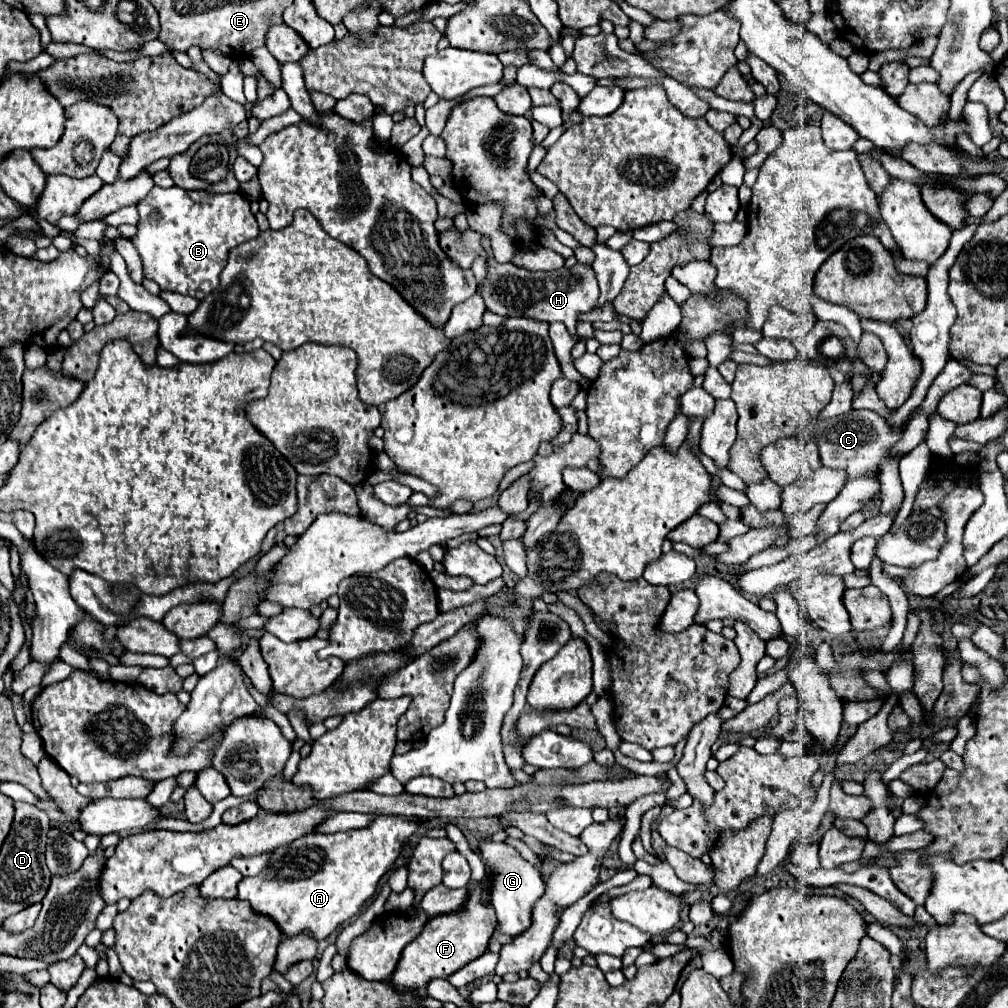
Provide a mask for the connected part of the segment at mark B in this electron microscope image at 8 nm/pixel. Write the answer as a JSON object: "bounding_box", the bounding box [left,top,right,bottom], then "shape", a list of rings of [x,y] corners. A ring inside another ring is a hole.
{"bounding_box":[132,186,260,300],"shape":[[[154,186],[152,192],[142,202],[138,202],[138,212],[140,224],[138,234],[132,238],[132,242],[144,260],[144,276],[154,280],[160,290],[186,294],[196,300],[202,300],[212,290],[216,290],[218,276],[228,262],[228,252],[234,246],[248,242],[260,234],[256,218],[250,212],[250,202],[240,192],[208,194],[204,190],[182,190],[178,186],[172,186],[168,190]]]}

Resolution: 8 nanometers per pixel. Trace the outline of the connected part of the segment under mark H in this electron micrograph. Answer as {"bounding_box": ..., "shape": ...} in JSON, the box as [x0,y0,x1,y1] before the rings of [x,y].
{"bounding_box":[478,262,598,332],"shape":[[[488,262],[486,278],[478,286],[486,310],[500,316],[524,316],[538,322],[562,322],[568,332],[574,332],[576,316],[590,312],[598,300],[598,284],[590,266],[576,264],[574,268],[560,268],[554,272],[528,272],[514,264]]]}

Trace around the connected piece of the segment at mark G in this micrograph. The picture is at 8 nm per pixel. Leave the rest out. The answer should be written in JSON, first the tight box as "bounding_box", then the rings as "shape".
{"bounding_box":[478,838,544,938],"shape":[[[484,838],[478,842],[478,852],[480,852],[484,868],[492,880],[490,882],[490,894],[492,894],[490,898],[492,898],[492,906],[498,916],[500,930],[514,938],[520,932],[524,932],[524,928],[528,928],[528,924],[532,922],[530,920],[532,904],[544,894],[544,880],[542,880],[540,872],[530,862],[526,862],[514,846],[510,846],[506,842],[492,842],[492,840]]]}

